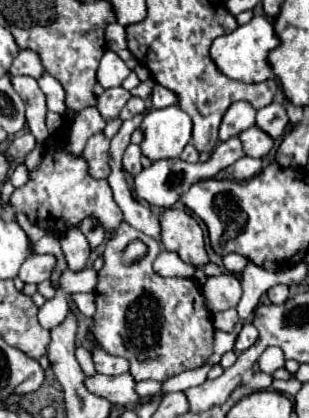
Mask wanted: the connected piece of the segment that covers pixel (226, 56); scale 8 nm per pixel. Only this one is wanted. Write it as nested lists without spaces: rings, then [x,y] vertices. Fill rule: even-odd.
[[[253,16],[251,22],[247,22],[245,26],[239,26],[235,32],[215,38],[209,54],[221,74],[225,74],[231,80],[249,84],[249,82],[263,82],[263,80],[275,78],[269,62],[267,62],[267,54],[275,46],[279,46],[279,38],[275,38],[273,24],[263,16]]]

